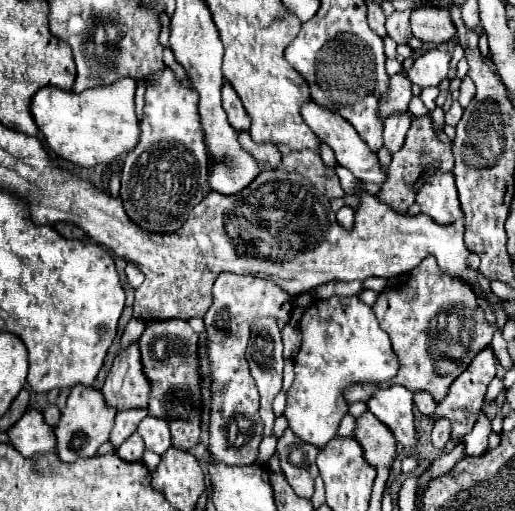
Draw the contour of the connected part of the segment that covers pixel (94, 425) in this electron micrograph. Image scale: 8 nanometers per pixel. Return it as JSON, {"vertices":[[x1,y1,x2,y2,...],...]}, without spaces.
{"vertices":[[76,384,68,396,68,404,62,412,62,418,58,426,54,428,56,438,58,438,58,456,64,462,74,462,76,458,88,458,96,456,98,448,108,442,110,430,114,428,114,418,118,410,110,408,102,396,102,390,94,386,84,386]]}

